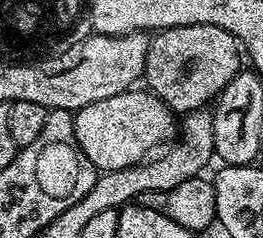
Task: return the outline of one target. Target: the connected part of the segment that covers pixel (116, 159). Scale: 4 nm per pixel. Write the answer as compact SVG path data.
M138 91L121 92L112 98L104 98L104 102L92 102L92 106L84 106L74 113L76 142L99 173L140 164L151 150L165 145L175 135L176 116L170 107L153 92Z

